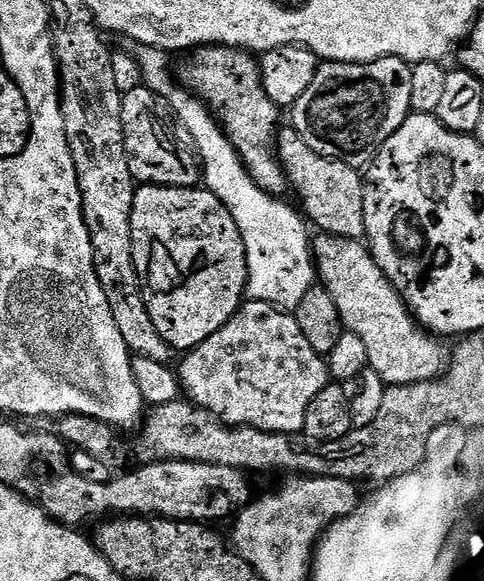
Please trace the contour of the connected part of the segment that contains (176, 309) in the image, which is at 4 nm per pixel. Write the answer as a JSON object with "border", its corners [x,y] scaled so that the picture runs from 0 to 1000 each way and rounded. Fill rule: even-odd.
{"border":[[[293,317],[275,336],[271,411],[304,542],[360,602],[403,599],[490,540],[508,509],[506,420],[477,363],[430,325]]]}

